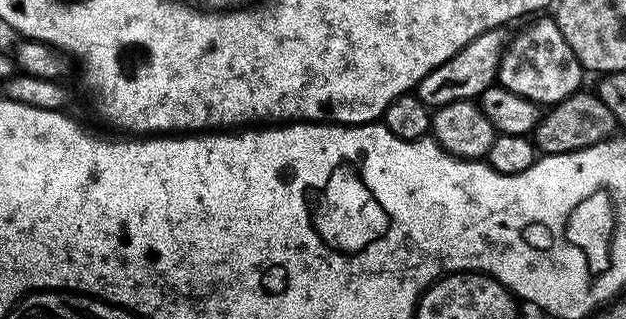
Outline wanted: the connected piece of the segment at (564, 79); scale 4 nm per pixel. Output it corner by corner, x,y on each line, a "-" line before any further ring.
542,18
531,19
531,24
523,32
518,32
515,36
513,33
509,37
498,67
497,83
512,90
512,94
520,94
539,106
553,106
583,87
584,69
572,46
564,42
564,34
560,34
557,20
538,19

